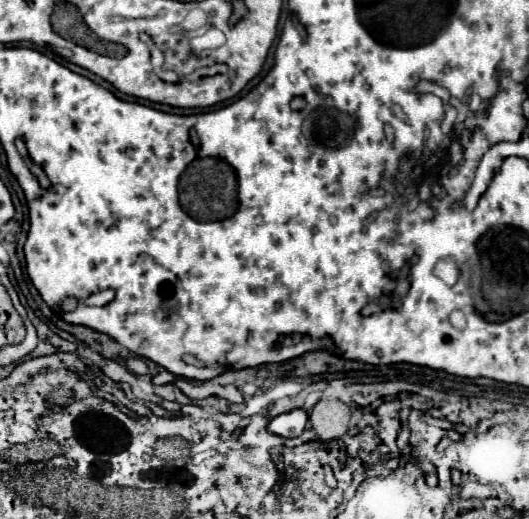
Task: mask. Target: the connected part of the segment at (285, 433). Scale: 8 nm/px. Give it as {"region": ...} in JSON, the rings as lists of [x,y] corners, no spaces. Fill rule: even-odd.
{"region":[[[297,408],[297,410],[277,414],[275,418],[271,418],[267,422],[267,432],[281,438],[295,438],[305,430],[307,420],[309,420],[309,414],[303,408]]]}

